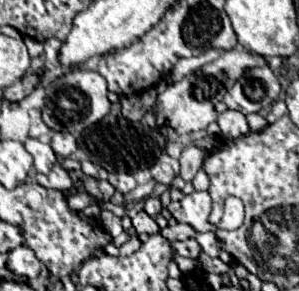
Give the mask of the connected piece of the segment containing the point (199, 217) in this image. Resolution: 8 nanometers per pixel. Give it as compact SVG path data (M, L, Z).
M193 190L185 198L171 202L167 208L177 222L193 226L197 232L215 230L215 226L207 226L207 216L211 212L209 192Z

